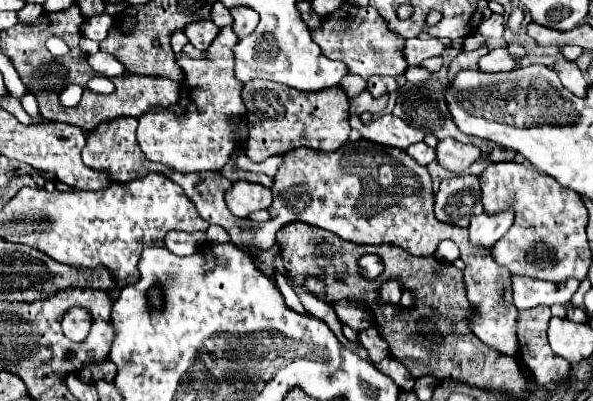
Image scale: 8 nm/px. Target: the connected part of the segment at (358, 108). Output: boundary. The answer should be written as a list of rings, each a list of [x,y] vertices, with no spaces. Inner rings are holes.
[[[365,90],[365,92],[361,92],[357,98],[353,98],[351,100],[351,108],[349,108],[349,114],[351,116],[361,116],[363,112],[381,112],[383,108],[387,106],[387,96],[383,96],[383,98],[373,98],[371,94],[369,94],[369,90]]]

